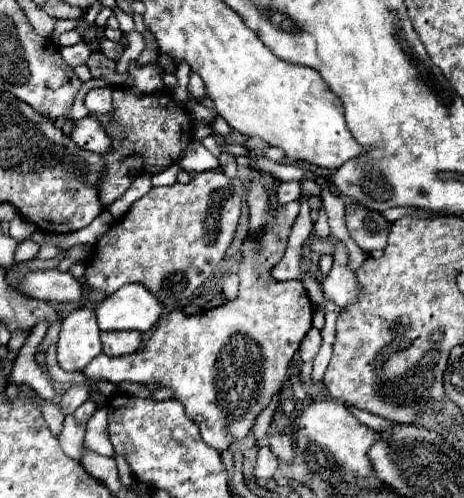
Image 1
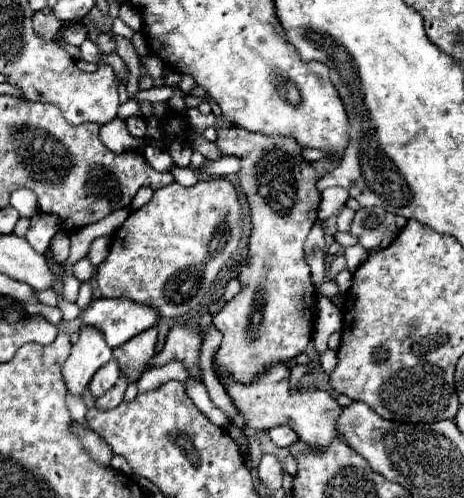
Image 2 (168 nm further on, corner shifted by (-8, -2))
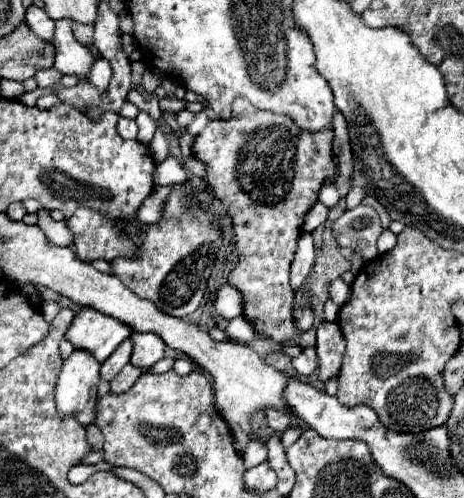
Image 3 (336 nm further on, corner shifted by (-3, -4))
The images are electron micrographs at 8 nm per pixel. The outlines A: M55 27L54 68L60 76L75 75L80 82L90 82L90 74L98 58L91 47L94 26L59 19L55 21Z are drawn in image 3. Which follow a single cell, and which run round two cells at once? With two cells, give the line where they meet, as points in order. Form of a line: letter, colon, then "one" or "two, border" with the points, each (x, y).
A: two, border (74, 22), (71, 26), (72, 34), (80, 42), (90, 47)

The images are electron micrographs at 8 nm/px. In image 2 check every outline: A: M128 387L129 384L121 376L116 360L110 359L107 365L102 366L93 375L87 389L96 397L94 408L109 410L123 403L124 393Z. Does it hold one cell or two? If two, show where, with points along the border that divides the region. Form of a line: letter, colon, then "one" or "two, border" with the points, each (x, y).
A: two, border (121, 377), (105, 393), (96, 398)

